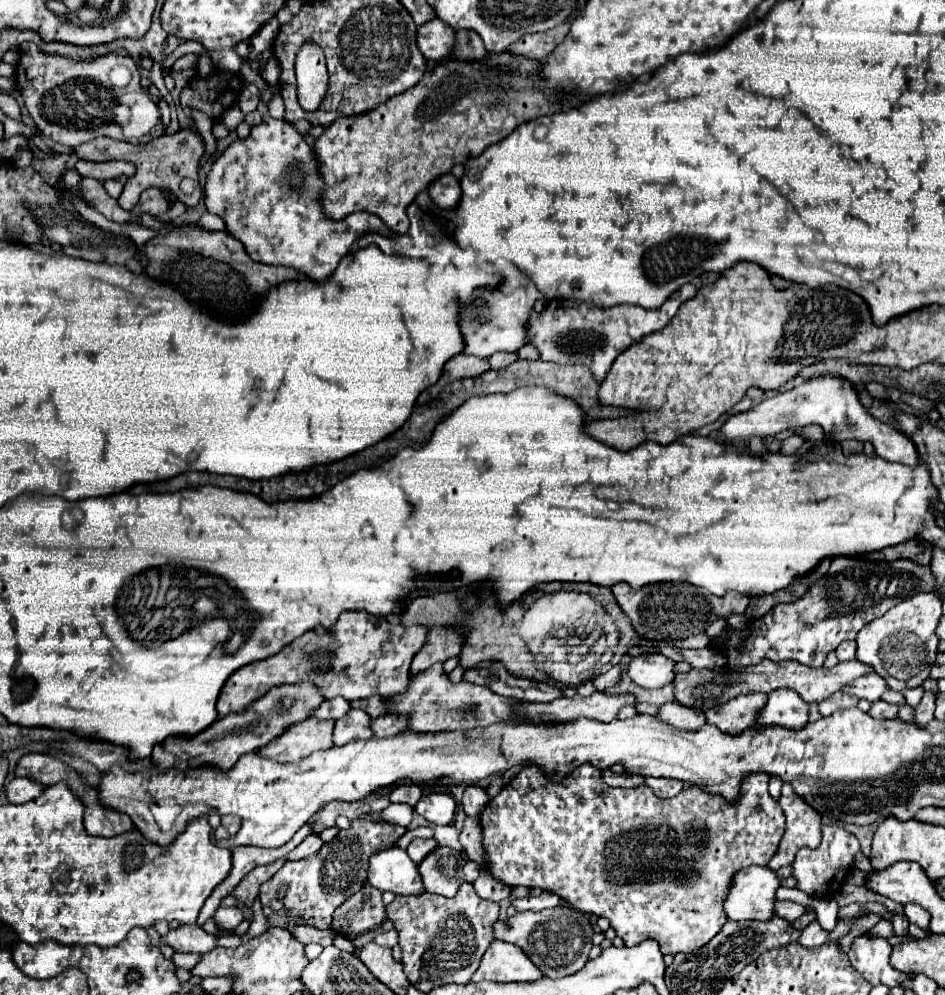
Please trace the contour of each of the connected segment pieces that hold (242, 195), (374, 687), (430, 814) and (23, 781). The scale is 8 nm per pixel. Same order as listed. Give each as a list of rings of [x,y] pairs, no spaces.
[[[269,114],[263,116],[261,124],[251,128],[251,134],[247,138],[233,140],[227,150],[213,162],[207,182],[205,182],[205,206],[211,214],[217,214],[225,220],[227,230],[243,242],[243,246],[249,250],[249,256],[261,264],[271,266],[287,266],[301,270],[315,282],[323,282],[331,278],[339,262],[351,252],[357,238],[365,232],[377,232],[387,238],[393,238],[395,232],[381,222],[381,218],[369,214],[369,212],[357,212],[349,214],[343,220],[333,220],[325,216],[321,200],[323,200],[325,180],[319,170],[319,160],[309,142],[295,130],[295,126],[287,120],[271,118]]]
[[[345,612],[333,630],[309,630],[291,644],[283,646],[277,654],[235,670],[221,688],[217,712],[221,716],[241,712],[271,688],[297,682],[313,682],[325,698],[343,696],[349,702],[369,698],[373,694],[389,698],[405,690],[409,684],[411,660],[425,646],[427,632],[429,628],[423,624],[393,626],[383,616],[373,616],[369,612]]]
[[[427,794],[417,802],[415,812],[431,824],[451,824],[455,800],[449,794]]]
[[[13,778],[7,784],[5,794],[11,804],[25,804],[25,802],[37,798],[43,790],[45,790],[45,786],[41,782],[35,782],[31,778]]]

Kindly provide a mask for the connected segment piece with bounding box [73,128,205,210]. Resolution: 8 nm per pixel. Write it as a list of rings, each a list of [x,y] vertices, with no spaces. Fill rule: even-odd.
[[[181,128],[177,130],[175,134],[163,134],[147,144],[139,144],[139,146],[133,146],[129,142],[123,142],[123,140],[111,140],[111,138],[97,138],[93,142],[85,142],[85,144],[79,144],[73,154],[79,158],[79,160],[89,160],[89,162],[109,162],[109,160],[127,160],[127,162],[133,162],[137,166],[137,174],[128,178],[124,185],[123,192],[119,196],[119,206],[125,208],[125,210],[131,210],[141,192],[147,190],[147,188],[165,188],[165,190],[171,190],[185,206],[195,206],[201,198],[201,188],[199,188],[199,182],[197,182],[197,170],[199,170],[199,162],[205,154],[205,144],[203,144],[203,138],[199,136],[199,132],[191,130],[191,128]],[[185,178],[191,178],[195,182],[195,188],[191,194],[185,194],[181,190],[181,180]]]

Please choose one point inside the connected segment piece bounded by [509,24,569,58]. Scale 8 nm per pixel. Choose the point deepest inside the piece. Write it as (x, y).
(541, 44)

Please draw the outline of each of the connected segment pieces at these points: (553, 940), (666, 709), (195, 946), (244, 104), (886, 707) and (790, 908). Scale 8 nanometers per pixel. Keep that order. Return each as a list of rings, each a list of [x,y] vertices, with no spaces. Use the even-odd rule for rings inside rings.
[[[557,906],[541,912],[517,912],[505,922],[497,922],[495,938],[519,946],[533,964],[549,978],[563,978],[581,970],[589,960],[589,950],[593,948],[593,926],[591,918],[585,912],[575,908]]]
[[[679,702],[661,704],[655,718],[669,724],[669,726],[673,726],[673,728],[681,728],[681,730],[697,730],[697,728],[701,728],[705,724],[699,710],[683,706]]]
[[[181,924],[179,928],[171,930],[163,940],[177,952],[195,952],[195,954],[207,954],[217,948],[217,934],[205,932],[201,926],[193,924]]]
[[[248,83],[240,94],[238,103],[240,109],[243,111],[244,114],[247,114],[251,111],[256,110],[259,102],[260,102],[259,89],[254,84]]]
[[[879,700],[879,702],[871,704],[869,714],[871,714],[873,718],[897,718],[897,706]]]
[[[785,900],[785,902],[775,902],[775,910],[777,910],[777,914],[779,914],[781,918],[785,918],[785,920],[789,920],[789,922],[807,912],[805,906],[801,906],[801,904],[797,904],[797,902],[789,902],[789,900]]]

